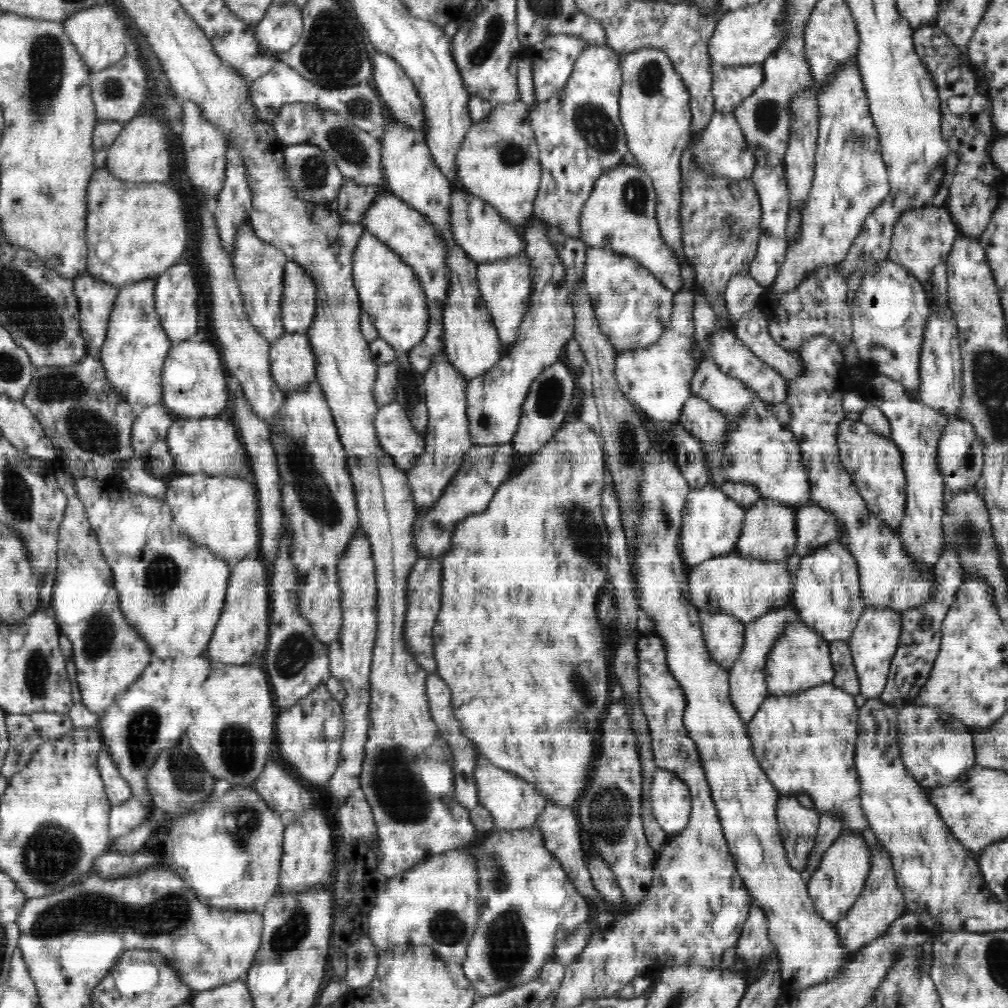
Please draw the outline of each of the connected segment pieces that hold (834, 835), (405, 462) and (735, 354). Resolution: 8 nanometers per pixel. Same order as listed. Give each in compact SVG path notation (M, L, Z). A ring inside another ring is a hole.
M822 813L820 815L819 827L815 838L815 848L810 852L808 865L803 874L806 880L816 872L816 868L820 866L824 854L826 854L828 848L840 836L843 830L842 824L844 824L844 821L838 815L832 815L832 813Z
M393 401L380 407L374 416L379 444L394 459L398 469L408 472L425 447L425 432L417 432L402 406Z
M733 331L718 332L714 336L708 338L708 359L716 364L722 373L727 376L732 376L737 380L742 380L746 387L750 387L751 390L757 396L757 400L766 402L767 404L780 404L786 401L789 384L788 382L777 372L777 370L768 367L760 357L754 355L754 352L748 348L738 337L735 336Z

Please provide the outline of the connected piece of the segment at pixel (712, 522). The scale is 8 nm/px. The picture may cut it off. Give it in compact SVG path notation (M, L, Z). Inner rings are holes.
M708 484L702 488L692 488L686 497L680 537L681 557L686 566L693 567L711 558L734 552L746 512L739 502L728 498L721 487Z

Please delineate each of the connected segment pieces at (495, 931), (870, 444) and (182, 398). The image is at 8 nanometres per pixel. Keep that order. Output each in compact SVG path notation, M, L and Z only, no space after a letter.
M529 827L512 830L492 829L476 850L480 920L467 948L463 962L464 973L472 987L484 997L518 988L532 982L548 959L554 958L556 945L580 924L588 922L589 909L586 899L576 891L564 867L544 847L542 828Z
M846 416L839 425L837 446L842 466L851 476L872 516L898 531L905 516L907 485L899 447L891 438L875 434L858 417Z
M210 342L172 344L163 365L162 404L176 418L197 419L221 416L232 397L228 393L231 377L224 367L220 351Z

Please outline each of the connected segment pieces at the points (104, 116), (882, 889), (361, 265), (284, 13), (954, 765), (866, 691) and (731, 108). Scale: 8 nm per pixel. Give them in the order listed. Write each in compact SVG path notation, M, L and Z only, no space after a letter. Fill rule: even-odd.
M129 51L122 60L103 68L98 72L91 73L90 86L92 87L92 101L99 122L122 122L127 123L136 115L144 98L146 98L146 85L148 74L142 62L136 58L133 51Z
M882 846L872 849L872 868L868 874L868 882L864 884L862 894L856 899L846 917L836 924L836 931L848 954L856 954L858 949L875 938L883 936L891 925L906 913L905 900L896 878L897 875L894 873L893 863L887 850Z
M365 232L354 250L352 278L360 297L360 308L374 319L380 338L386 340L395 351L402 352L408 352L422 342L430 322L424 287L414 269L404 263L395 250L378 237Z
M272 2L264 19L254 24L251 32L264 50L275 54L286 52L300 40L303 33L301 9Z
M908 703L899 709L897 727L906 770L926 790L958 780L963 772L976 765L971 730L965 730L954 717L940 709Z
M866 607L848 640L854 668L860 681L860 694L866 699L879 698L885 689L891 660L897 652L900 640L901 615L888 608Z
M758 63L714 71L711 91L715 112L734 114L735 108L747 99L763 80L762 64Z

